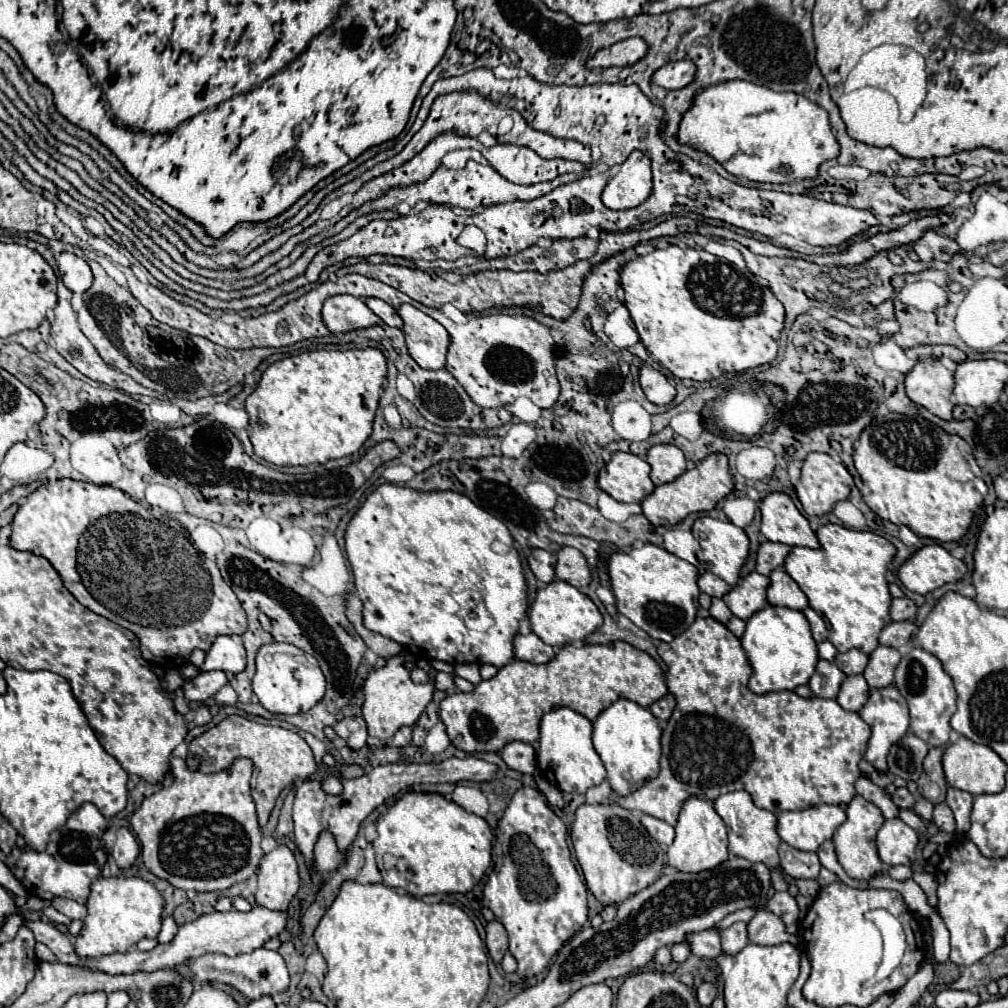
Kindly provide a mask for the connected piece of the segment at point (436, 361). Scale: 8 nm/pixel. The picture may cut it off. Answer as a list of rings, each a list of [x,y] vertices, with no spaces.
[[[402,304],[398,314],[404,320],[402,332],[406,338],[408,354],[414,358],[414,362],[426,370],[444,368],[446,350],[450,344],[446,328],[410,304]]]

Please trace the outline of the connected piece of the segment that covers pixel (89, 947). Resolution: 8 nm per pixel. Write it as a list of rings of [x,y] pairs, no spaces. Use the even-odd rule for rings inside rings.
[[[96,878],[90,886],[86,902],[86,918],[78,936],[74,936],[74,950],[80,958],[96,958],[114,952],[124,952],[130,944],[142,938],[156,938],[160,932],[164,900],[160,892],[142,878]]]

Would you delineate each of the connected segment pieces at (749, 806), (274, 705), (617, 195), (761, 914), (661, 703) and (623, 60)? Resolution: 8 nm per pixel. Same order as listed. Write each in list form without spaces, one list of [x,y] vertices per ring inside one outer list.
[[[744,790],[740,792],[728,792],[720,798],[714,800],[714,810],[720,814],[720,818],[724,820],[726,828],[728,828],[728,850],[734,856],[740,856],[744,860],[750,862],[764,862],[770,872],[772,872],[772,882],[776,890],[786,890],[788,884],[784,882],[784,878],[774,870],[778,866],[778,846],[780,846],[780,838],[776,834],[776,814],[756,808],[750,794],[746,794]]]
[[[266,644],[256,654],[256,674],[252,678],[252,692],[260,704],[272,714],[304,714],[318,700],[322,700],[326,680],[314,656],[290,644]]]
[[[634,150],[628,160],[614,172],[602,192],[602,204],[610,210],[628,210],[642,204],[652,192],[650,158]]]
[[[764,908],[758,910],[754,918],[748,922],[748,938],[752,944],[798,944],[796,936],[790,938],[790,934],[786,934],[782,920]]]
[[[666,694],[664,698],[660,698],[658,702],[654,702],[654,704],[650,706],[650,712],[654,714],[654,718],[658,718],[658,720],[664,720],[664,722],[666,722],[666,720],[672,716],[674,706],[676,706],[674,696],[672,696],[672,694]]]
[[[628,38],[620,40],[608,48],[598,50],[588,62],[586,68],[610,68],[610,66],[630,66],[646,56],[646,42],[642,38]]]

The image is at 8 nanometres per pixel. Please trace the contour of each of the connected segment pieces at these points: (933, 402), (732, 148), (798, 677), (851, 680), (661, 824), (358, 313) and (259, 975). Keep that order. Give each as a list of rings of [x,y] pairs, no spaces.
[[[922,358],[906,374],[906,394],[914,404],[924,406],[942,420],[952,418],[954,374],[936,358]]]
[[[746,80],[720,82],[698,90],[692,96],[690,108],[682,114],[676,140],[698,152],[712,156],[730,174],[746,176],[758,182],[794,182],[812,178],[824,160],[838,156],[838,142],[830,130],[828,112],[818,104],[810,102],[806,96],[796,92],[774,92],[766,86],[758,86]]]
[[[766,606],[758,610],[750,620],[746,620],[746,630],[742,636],[742,646],[746,650],[746,656],[752,666],[752,676],[748,682],[748,688],[756,694],[768,694],[768,692],[778,692],[778,690],[794,690],[800,684],[808,684],[808,678],[814,674],[816,662],[818,662],[818,652],[816,652],[816,642],[810,634],[810,626],[800,610],[784,608],[784,606]]]
[[[856,674],[856,676],[846,676],[840,690],[838,690],[838,696],[836,696],[836,702],[844,708],[844,710],[852,710],[852,712],[858,712],[866,698],[868,698],[868,684],[864,680],[862,674]]]
[[[642,814],[642,826],[648,830],[648,834],[660,842],[660,844],[670,844],[674,840],[674,828],[670,824],[666,824],[664,820],[658,820],[654,816],[648,816],[648,814]]]
[[[332,296],[324,302],[322,322],[332,334],[350,332],[358,328],[368,328],[380,322],[378,316],[364,304],[362,298],[356,296]]]
[[[256,948],[254,952],[248,954],[238,954],[234,958],[224,956],[224,954],[204,954],[200,958],[196,958],[190,964],[182,964],[176,966],[184,976],[192,976],[192,980],[202,982],[222,982],[222,984],[230,984],[232,988],[236,988],[238,992],[242,992],[246,998],[258,998],[262,994],[274,994],[274,992],[282,992],[288,988],[290,978],[286,972],[286,964],[284,958],[274,952],[274,950],[266,950],[266,948]]]

